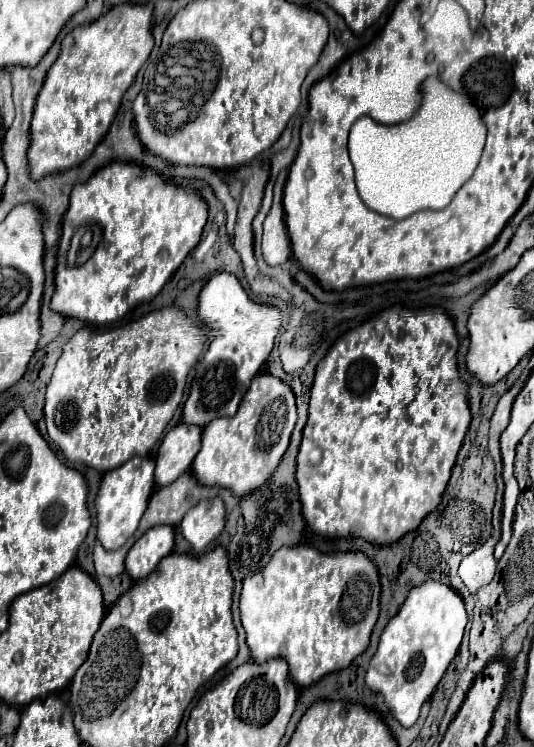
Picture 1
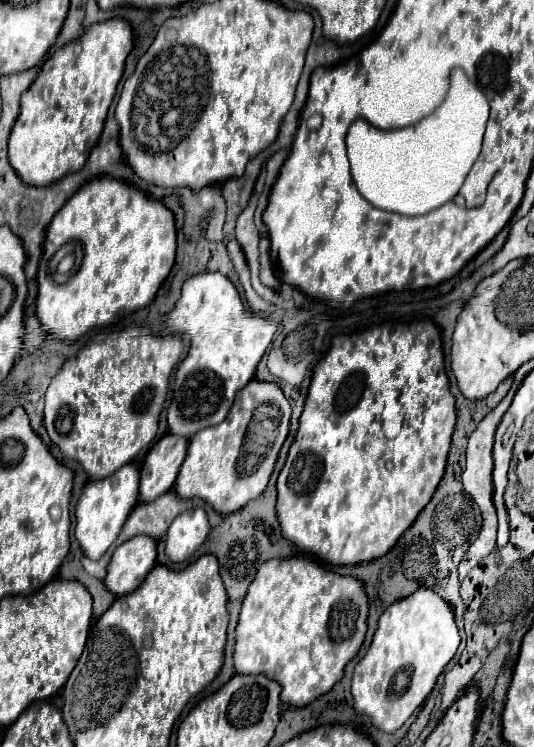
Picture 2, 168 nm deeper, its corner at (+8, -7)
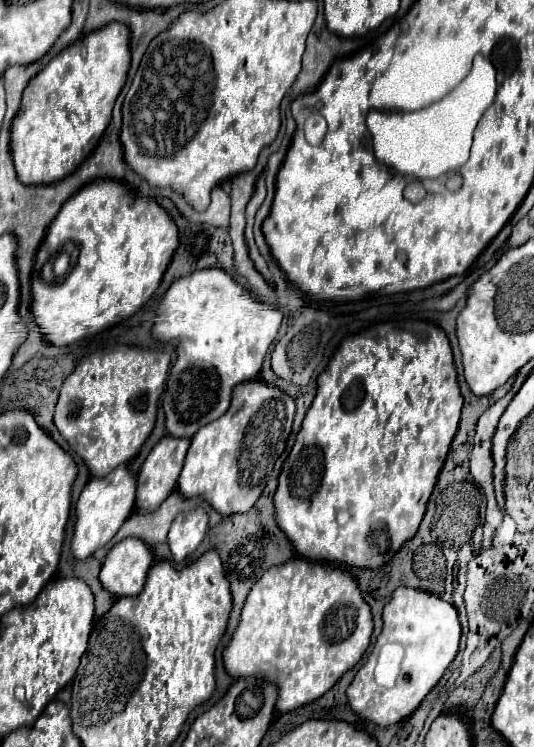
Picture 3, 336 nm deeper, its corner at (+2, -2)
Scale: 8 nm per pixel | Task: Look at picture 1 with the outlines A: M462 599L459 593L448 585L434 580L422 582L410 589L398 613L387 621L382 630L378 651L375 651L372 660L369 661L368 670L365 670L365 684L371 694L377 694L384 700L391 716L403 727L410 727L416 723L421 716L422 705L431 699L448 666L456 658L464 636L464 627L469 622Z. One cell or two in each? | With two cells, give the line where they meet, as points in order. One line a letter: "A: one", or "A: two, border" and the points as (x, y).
A: one

